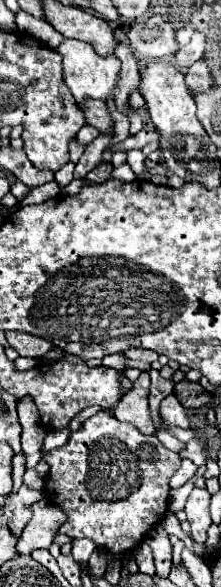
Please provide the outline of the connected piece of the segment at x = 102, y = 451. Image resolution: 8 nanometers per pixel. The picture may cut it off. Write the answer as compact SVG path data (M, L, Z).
M97 411L93 417L83 421L75 433L69 435L63 447L47 451L43 455L43 461L47 461L51 467L45 481L45 497L61 507L67 515L65 523L59 525L59 533L69 535L71 539L87 537L103 553L129 555L143 543L145 535L167 513L167 479L179 467L181 457L165 449L155 435L143 435L133 425L117 421L109 411Z

